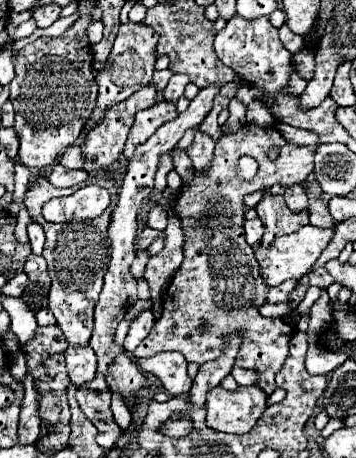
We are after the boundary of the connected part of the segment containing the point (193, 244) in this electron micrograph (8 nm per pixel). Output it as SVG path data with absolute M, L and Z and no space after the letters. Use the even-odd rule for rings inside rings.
M245 123L237 133L223 135L217 141L209 175L197 175L189 189L183 189L175 201L175 209L177 215L181 215L187 237L185 259L163 293L161 319L155 321L149 337L145 337L133 351L135 357L151 357L161 351L179 351L187 361L201 365L217 359L223 353L227 335L241 333L237 365L259 371L261 389L267 395L273 393L275 375L289 355L289 341L295 333L295 327L283 319L265 319L259 315L259 307L267 303L269 285L259 273L255 249L245 241L245 217L237 214L241 214L243 197L251 191L275 183L283 187L303 183L313 171L313 155L315 147L297 147L287 143L277 129L263 131L253 123ZM273 147L279 147L279 157L275 161L267 157L269 149ZM241 155L249 155L259 163L259 171L251 181L241 181L235 175L235 161ZM203 319L209 321L209 329L199 333L197 327Z

